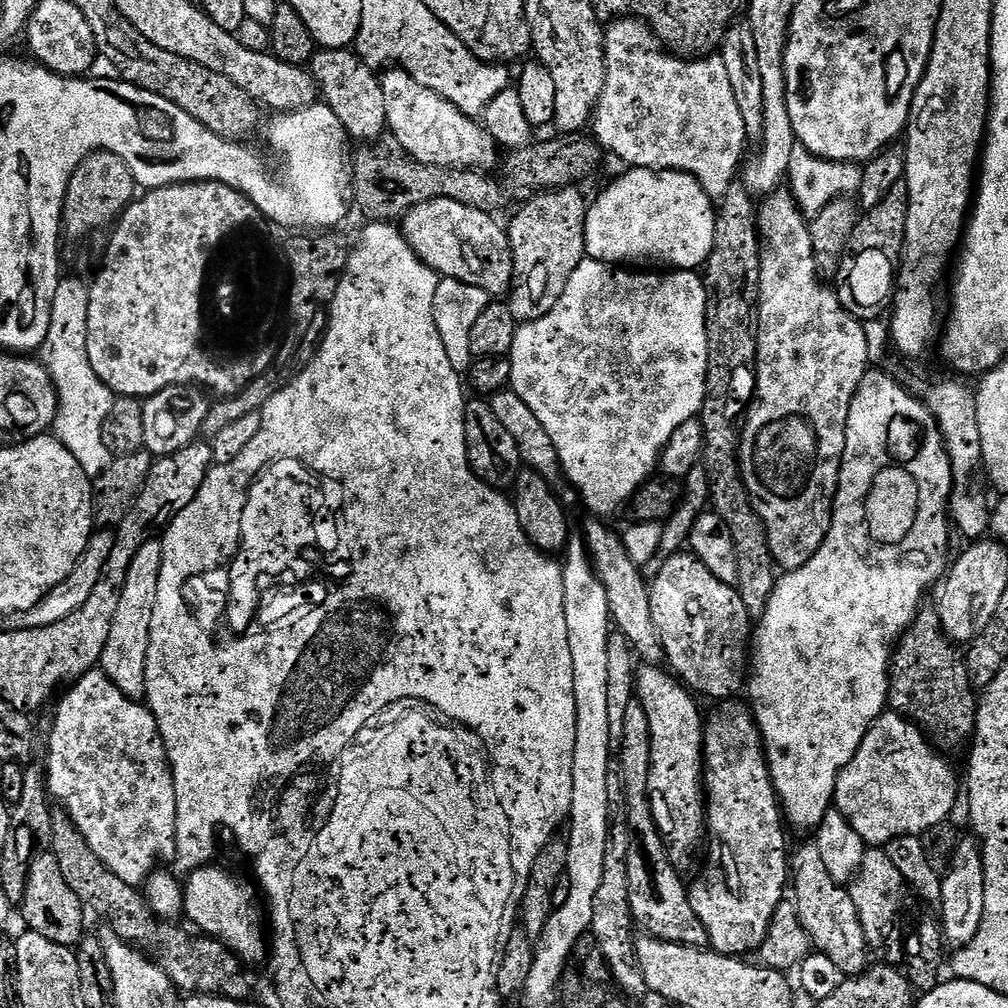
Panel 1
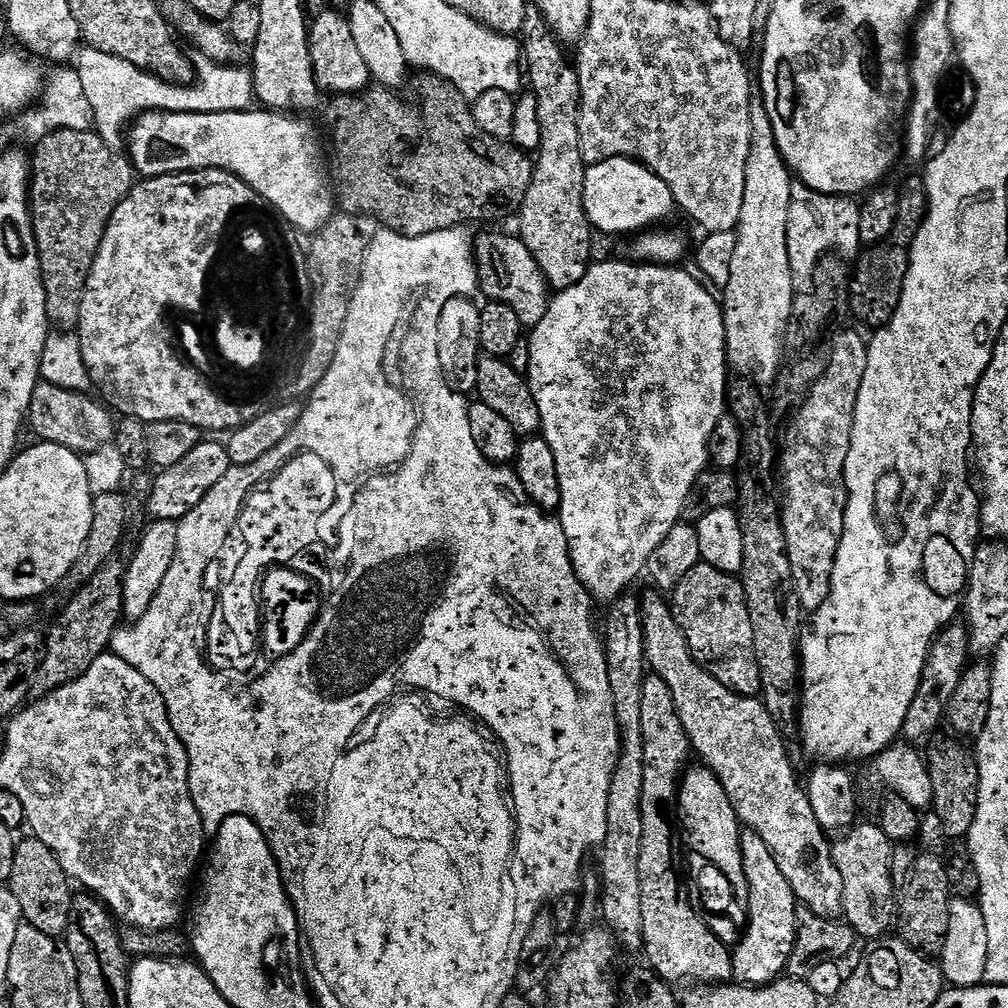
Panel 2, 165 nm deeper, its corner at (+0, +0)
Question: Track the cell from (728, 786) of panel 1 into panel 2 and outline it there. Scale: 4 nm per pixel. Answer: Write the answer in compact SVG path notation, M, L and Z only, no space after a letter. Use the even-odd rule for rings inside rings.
M751 830L741 831L740 844L746 882L749 884L746 899L748 928L740 945L732 950L732 977L745 986L759 987L777 979L788 965L800 931L798 901L790 882L782 878L778 862L774 862L760 835Z

